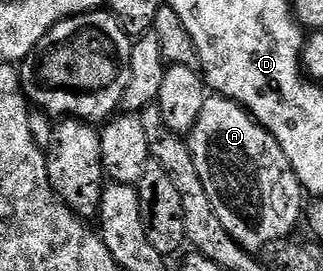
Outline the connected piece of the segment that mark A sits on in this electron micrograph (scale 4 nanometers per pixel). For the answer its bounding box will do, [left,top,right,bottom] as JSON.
[188,96,304,255]

